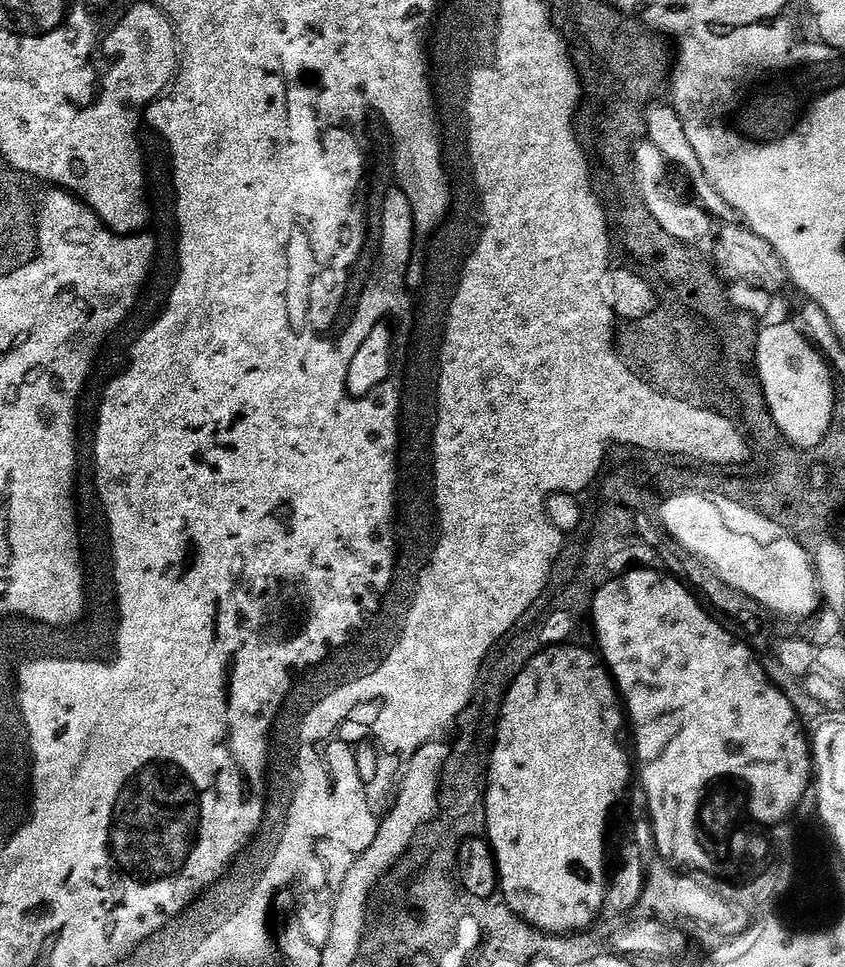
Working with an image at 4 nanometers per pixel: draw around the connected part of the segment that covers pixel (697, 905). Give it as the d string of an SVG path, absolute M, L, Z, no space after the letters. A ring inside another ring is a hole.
M655 858L647 863L644 876L645 880L640 889L640 894L635 901L632 912L638 916L656 916L657 923L674 922L676 918L702 924L704 927L714 930L721 936L733 936L745 929L745 923L739 916L745 914L747 907L743 903L734 900L724 900L720 895L706 888L696 879L680 874L672 869L663 859Z

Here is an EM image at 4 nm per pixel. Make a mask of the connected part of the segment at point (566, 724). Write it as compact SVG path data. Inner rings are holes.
M563 642L550 644L548 647L536 652L528 661L521 667L521 670L512 683L508 687L508 691L504 695L503 704L499 710L499 716L496 717L495 722L495 737L492 741L491 752L488 755L488 771L487 781L484 790L484 806L485 806L485 826L486 826L486 840L491 845L492 854L495 857L496 874L498 877L498 890L501 899L505 905L522 918L525 922L532 925L533 928L541 930L545 933L551 934L572 934L575 932L583 931L588 928L588 924L595 918L600 912L600 907L604 904L604 888L606 892L606 882L604 886L604 823L608 820L608 811L612 808L612 803L620 796L620 788L624 788L628 784L628 764L630 768L630 752L624 749L624 744L620 741L620 731L625 731L626 728L626 716L622 711L622 701L617 693L615 683L612 679L612 673L608 671L603 659L595 651L592 652L588 648L583 648L580 644L572 644L573 642Z

